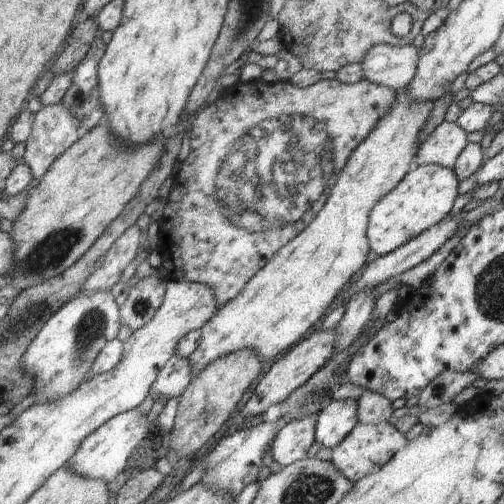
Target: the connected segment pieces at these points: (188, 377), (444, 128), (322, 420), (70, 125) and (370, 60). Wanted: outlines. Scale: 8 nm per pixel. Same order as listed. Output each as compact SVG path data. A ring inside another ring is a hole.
M179 355L173 356L170 362L159 373L158 379L151 386L149 394L153 402L157 400L171 400L180 398L187 387L193 382L193 366L188 358L181 358Z
M442 121L421 142L413 165L437 164L453 170L455 160L466 145L466 133L454 122Z
M351 398L327 400L318 412L314 424L314 438L323 448L335 448L358 423L357 402Z
M65 104L44 106L36 112L31 136L25 143L23 162L31 168L34 178L40 181L50 171L52 164L82 137L81 120L73 116Z
M375 44L368 47L358 63L363 79L396 91L411 82L417 64L417 49L412 44Z

